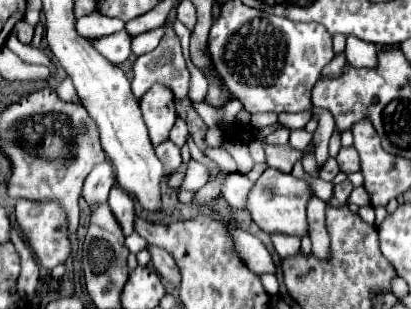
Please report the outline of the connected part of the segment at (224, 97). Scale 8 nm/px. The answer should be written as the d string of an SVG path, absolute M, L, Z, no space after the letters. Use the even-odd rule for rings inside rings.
M211 67L211 69L203 69L203 75L209 83L209 91L205 95L205 103L209 103L211 107L223 107L229 103L231 99L231 93L227 89L227 85L223 83L223 79L217 75L217 71Z

